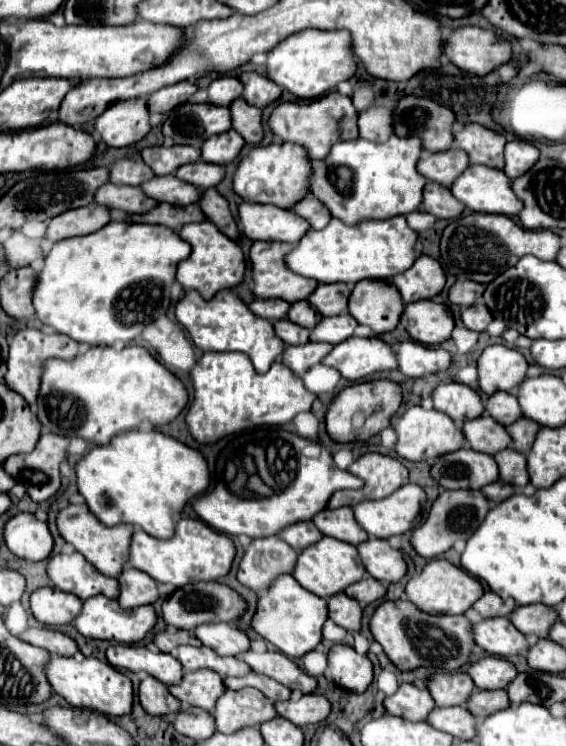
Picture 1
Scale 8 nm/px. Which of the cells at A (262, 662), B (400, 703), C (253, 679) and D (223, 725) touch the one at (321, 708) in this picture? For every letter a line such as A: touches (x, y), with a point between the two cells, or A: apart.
A: touches (306, 693)
B: apart
C: touches (283, 699)
D: touches (274, 708)

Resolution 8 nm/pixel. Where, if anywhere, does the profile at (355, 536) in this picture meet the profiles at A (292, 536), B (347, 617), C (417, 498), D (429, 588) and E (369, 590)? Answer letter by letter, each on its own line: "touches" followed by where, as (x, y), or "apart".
A: touches (317, 528)
B: apart
C: touches (359, 524)
D: apart
E: apart

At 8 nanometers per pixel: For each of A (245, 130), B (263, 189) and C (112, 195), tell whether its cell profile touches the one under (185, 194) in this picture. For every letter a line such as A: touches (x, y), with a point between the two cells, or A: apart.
A: apart
B: apart
C: touches (148, 195)

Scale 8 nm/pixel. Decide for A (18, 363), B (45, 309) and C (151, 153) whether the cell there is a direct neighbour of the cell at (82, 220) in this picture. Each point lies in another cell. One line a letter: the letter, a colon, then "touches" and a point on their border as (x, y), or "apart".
A: apart
B: touches (82, 235)
C: apart

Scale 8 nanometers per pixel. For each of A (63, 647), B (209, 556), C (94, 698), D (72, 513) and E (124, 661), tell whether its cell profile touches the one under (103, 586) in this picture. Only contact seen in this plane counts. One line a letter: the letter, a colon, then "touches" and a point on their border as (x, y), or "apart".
A: apart
B: apart
C: apart
D: touches (93, 566)
E: apart

